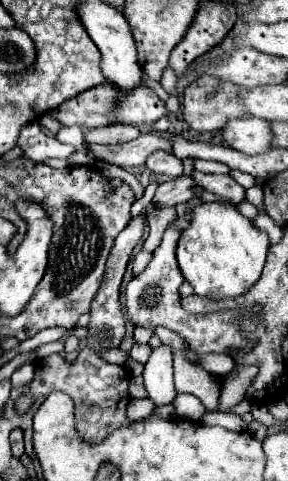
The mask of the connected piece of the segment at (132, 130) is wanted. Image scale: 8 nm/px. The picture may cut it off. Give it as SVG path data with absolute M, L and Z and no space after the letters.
M109 124L103 128L91 128L83 134L85 144L103 144L103 146L113 146L113 144L123 144L131 142L139 136L141 132L135 126L121 126L121 124Z

